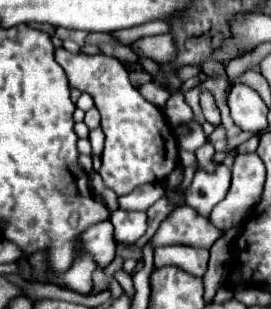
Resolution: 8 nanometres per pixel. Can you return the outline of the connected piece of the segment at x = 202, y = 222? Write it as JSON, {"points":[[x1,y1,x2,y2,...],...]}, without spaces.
{"points":[[182,204,174,208,170,216,160,224,152,240,154,246,190,244,190,246,210,248,220,236,222,236,220,228,212,226,212,222,202,214,194,212,194,208]]}

